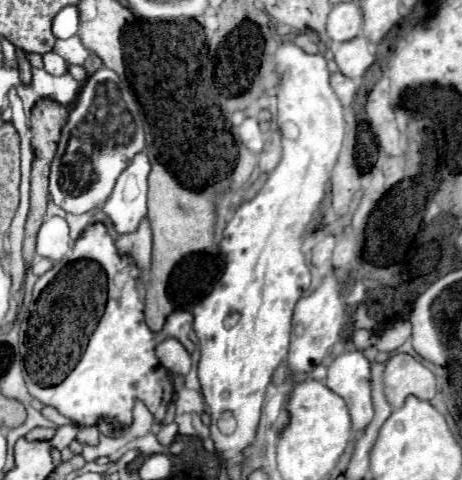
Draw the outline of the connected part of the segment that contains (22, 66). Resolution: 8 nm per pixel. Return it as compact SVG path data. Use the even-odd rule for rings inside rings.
M17 50L17 58L19 58L19 74L21 74L21 82L29 84L29 72L31 72L31 64L25 58L23 50Z

